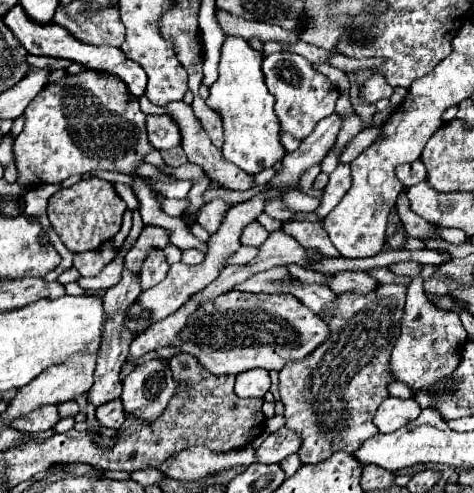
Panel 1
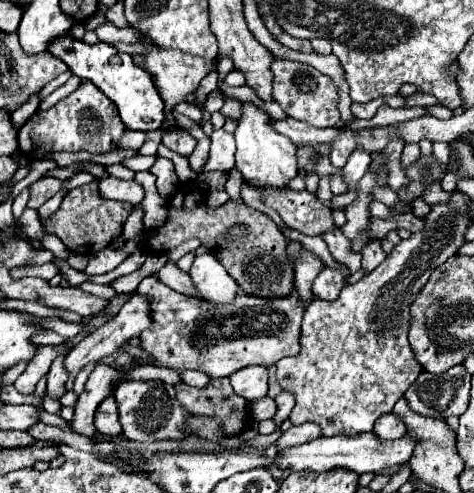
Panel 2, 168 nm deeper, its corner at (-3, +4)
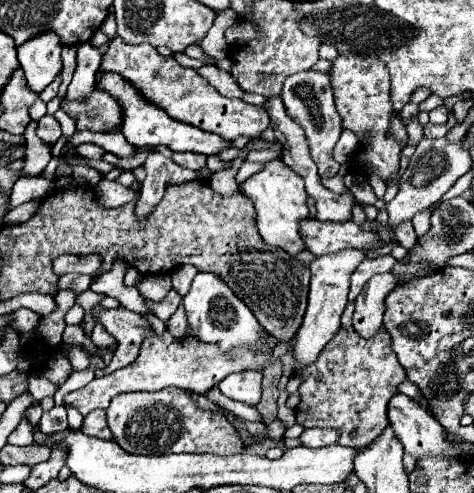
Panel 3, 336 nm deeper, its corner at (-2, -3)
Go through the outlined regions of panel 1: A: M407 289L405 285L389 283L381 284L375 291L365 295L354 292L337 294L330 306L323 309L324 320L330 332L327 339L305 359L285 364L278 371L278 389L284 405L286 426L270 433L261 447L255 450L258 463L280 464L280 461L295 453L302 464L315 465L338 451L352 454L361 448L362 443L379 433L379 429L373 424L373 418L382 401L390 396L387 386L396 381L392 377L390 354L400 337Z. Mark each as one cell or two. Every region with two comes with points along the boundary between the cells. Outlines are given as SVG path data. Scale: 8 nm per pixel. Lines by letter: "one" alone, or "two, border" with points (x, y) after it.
A: two, border (285, 426), (290, 428), (301, 440), (298, 453)

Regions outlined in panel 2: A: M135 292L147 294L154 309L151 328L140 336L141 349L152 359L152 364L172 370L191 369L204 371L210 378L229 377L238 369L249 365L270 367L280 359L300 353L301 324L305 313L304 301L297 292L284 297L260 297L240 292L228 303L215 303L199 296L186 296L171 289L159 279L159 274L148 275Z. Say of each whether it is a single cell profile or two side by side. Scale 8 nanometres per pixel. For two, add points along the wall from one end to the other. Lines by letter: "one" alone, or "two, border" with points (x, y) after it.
A: one

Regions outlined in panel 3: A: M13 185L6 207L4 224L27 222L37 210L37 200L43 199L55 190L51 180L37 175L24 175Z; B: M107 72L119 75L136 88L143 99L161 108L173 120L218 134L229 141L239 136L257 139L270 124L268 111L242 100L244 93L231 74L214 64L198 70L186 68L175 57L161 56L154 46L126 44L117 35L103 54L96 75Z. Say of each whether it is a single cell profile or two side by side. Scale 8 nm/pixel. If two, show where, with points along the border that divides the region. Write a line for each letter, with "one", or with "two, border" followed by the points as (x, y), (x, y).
A: two, border (36, 201), (30, 199), (6, 211)
B: two, border (197, 70), (222, 95), (227, 98), (241, 100)

